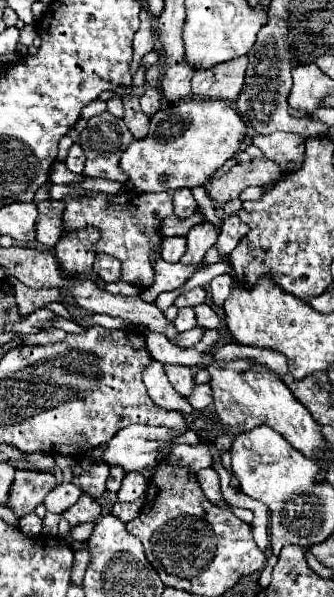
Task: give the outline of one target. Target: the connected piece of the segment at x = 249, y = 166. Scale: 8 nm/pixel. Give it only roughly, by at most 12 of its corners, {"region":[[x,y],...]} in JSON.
{"region":[[273,159],[237,163],[205,189],[217,203],[237,199],[249,185],[273,185]]}

